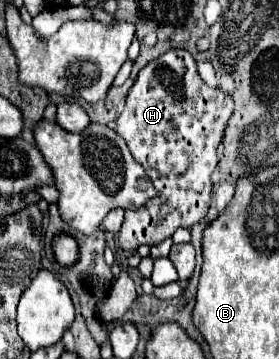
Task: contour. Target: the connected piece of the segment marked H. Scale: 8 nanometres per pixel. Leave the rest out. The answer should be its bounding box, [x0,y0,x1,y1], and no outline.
[116,49,234,253]

